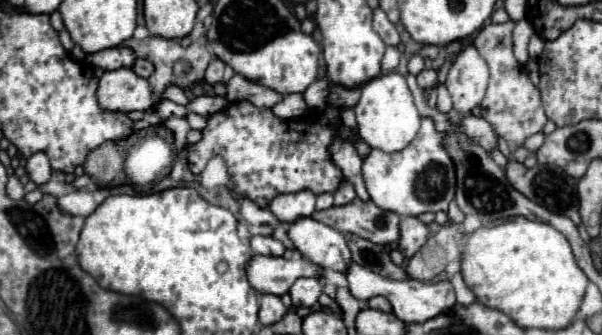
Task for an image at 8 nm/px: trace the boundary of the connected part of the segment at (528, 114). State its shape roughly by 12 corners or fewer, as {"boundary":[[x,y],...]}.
{"boundary":[[514,20],[472,40],[490,68],[480,116],[514,152],[542,130],[540,92],[512,54]]}

